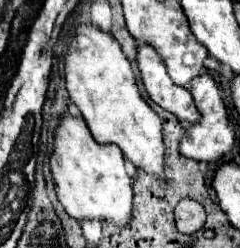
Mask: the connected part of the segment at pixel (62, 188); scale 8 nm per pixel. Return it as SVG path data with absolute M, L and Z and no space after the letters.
M64 112L54 130L54 150L50 154L50 172L56 196L72 218L110 220L126 226L132 214L132 178L124 168L124 156L114 144L98 144L84 118Z

